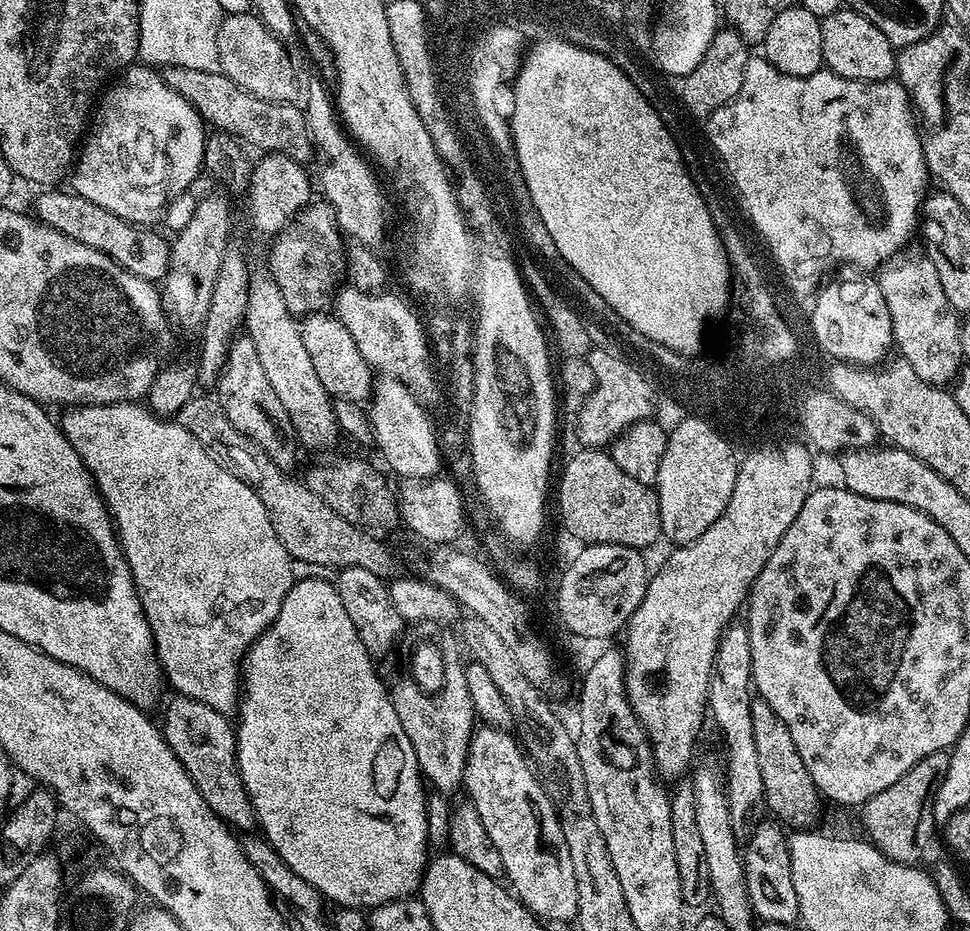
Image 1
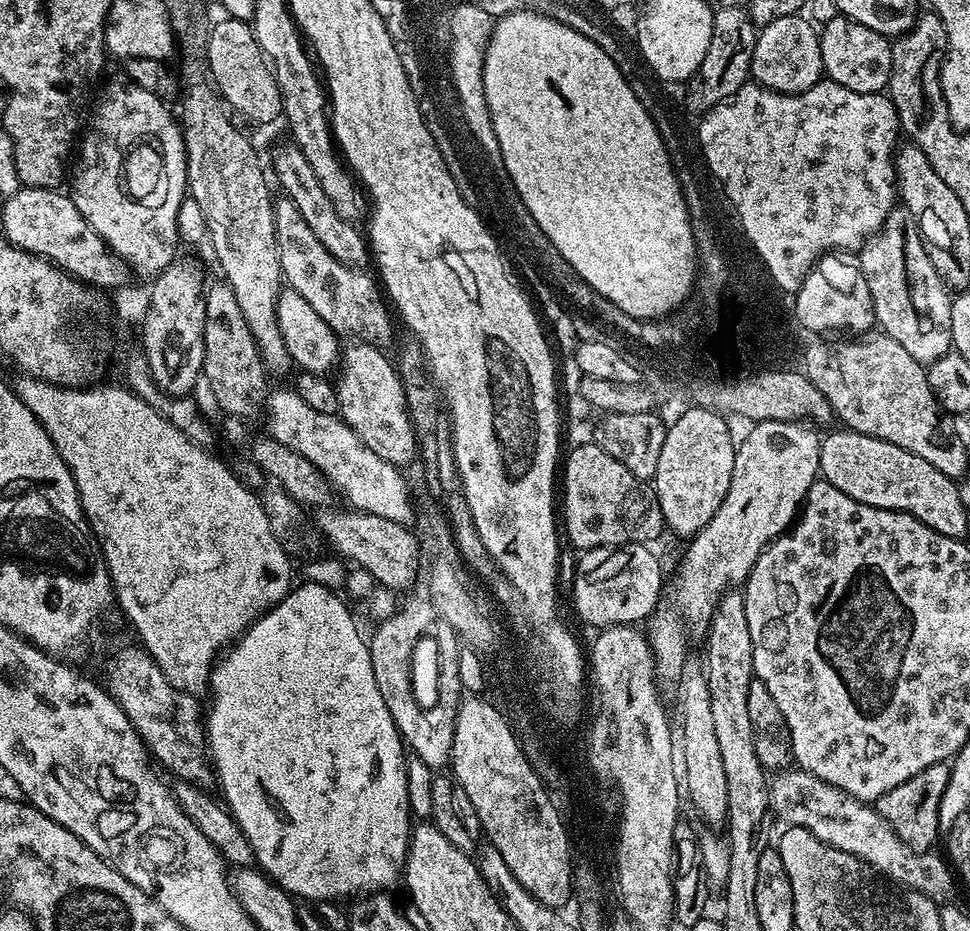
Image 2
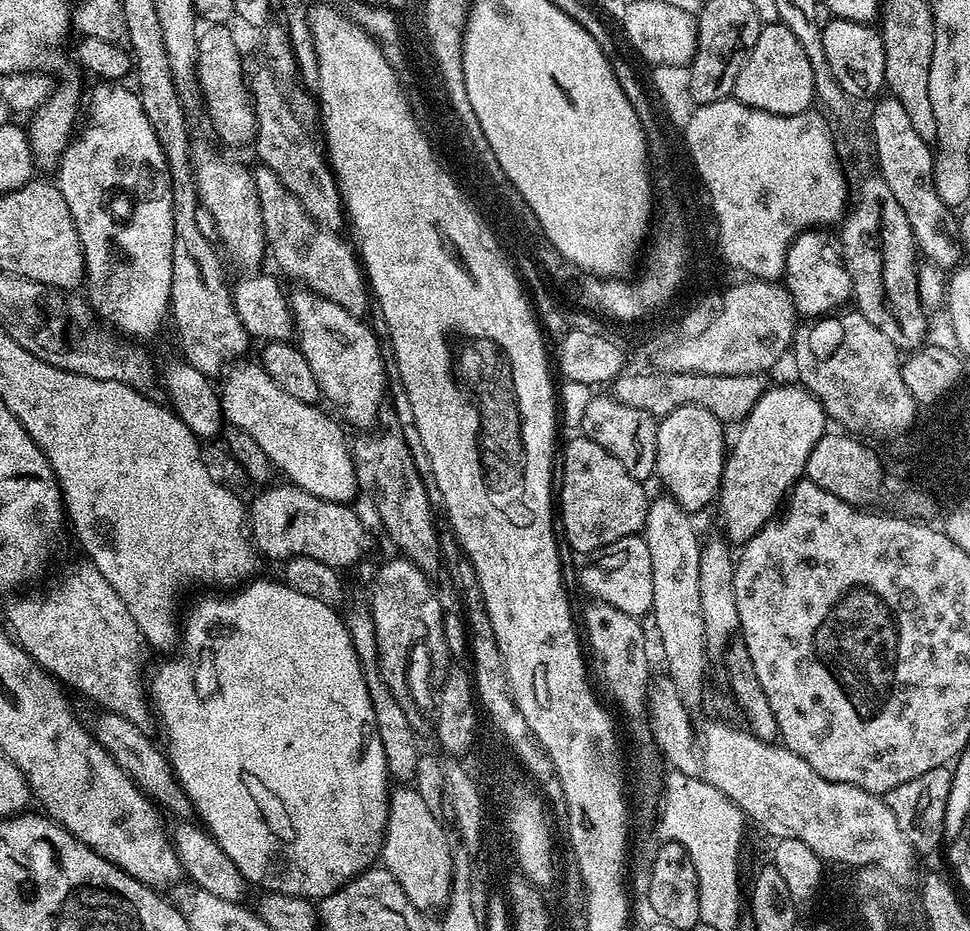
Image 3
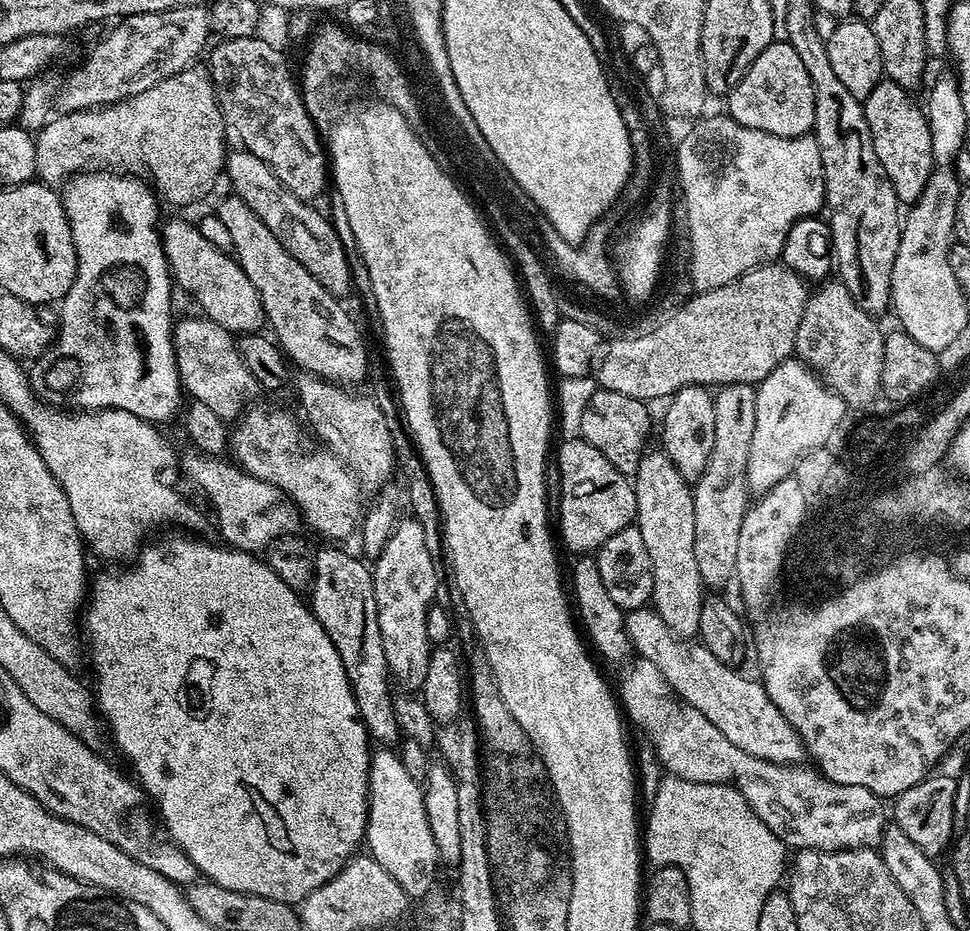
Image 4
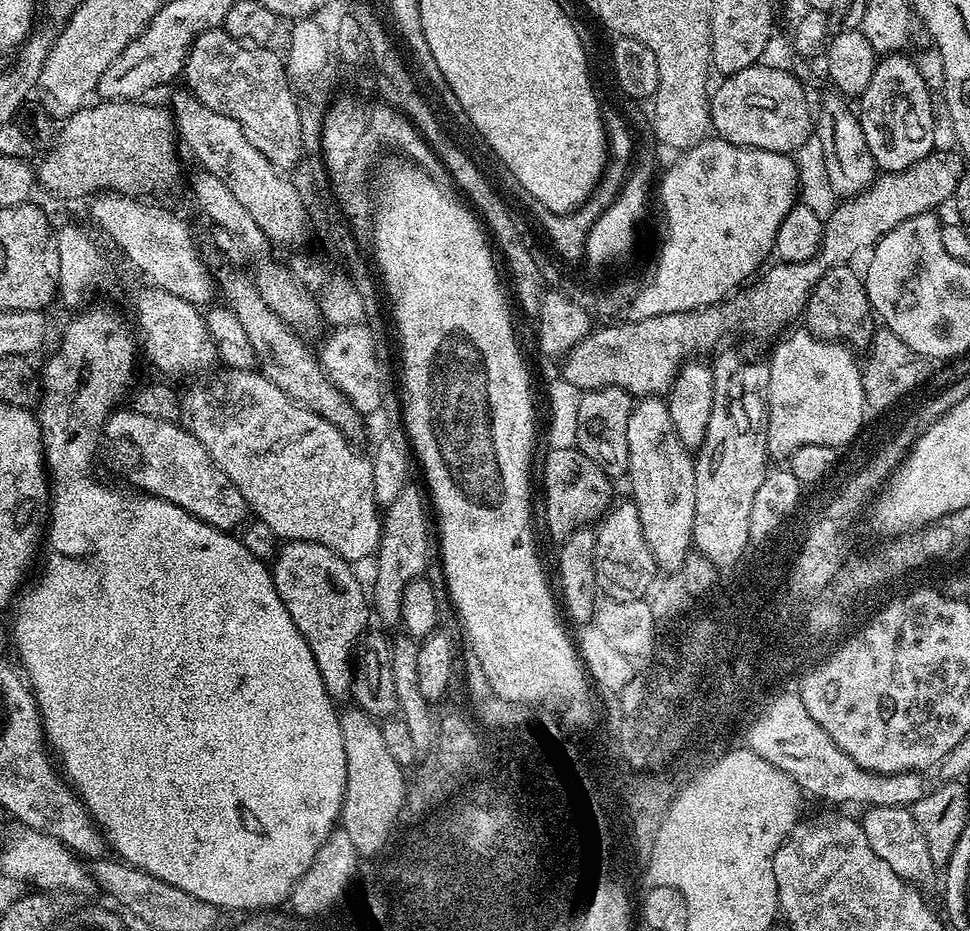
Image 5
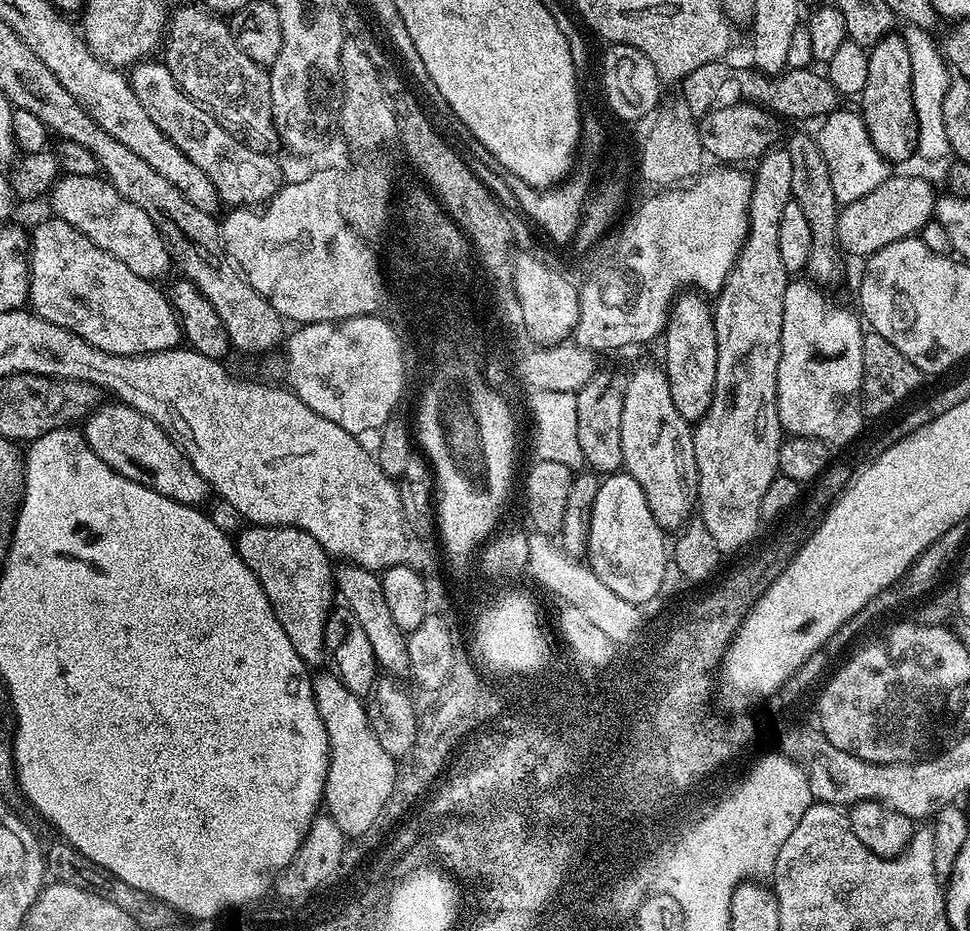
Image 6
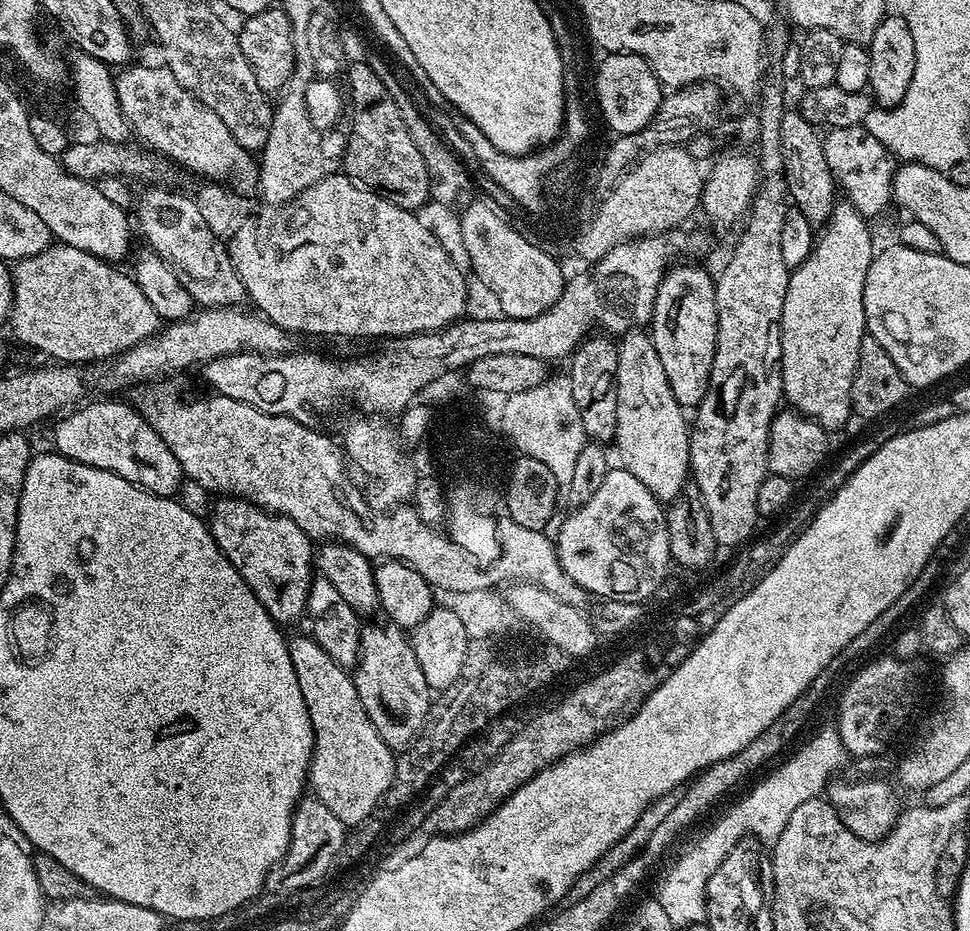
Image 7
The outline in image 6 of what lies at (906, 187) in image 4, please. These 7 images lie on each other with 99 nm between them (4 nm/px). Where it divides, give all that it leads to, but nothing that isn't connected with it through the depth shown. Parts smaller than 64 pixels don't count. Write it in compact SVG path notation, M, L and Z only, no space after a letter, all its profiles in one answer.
M889 34L871 45L868 54L866 86L858 103L864 107L862 117L874 146L889 162L908 160L917 151L918 123L912 97L912 63L908 41L903 35Z

